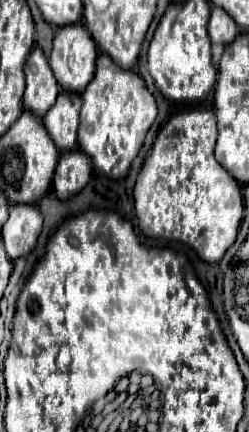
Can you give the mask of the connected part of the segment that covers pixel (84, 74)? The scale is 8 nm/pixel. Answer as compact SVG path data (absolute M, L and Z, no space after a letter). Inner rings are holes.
M82 23L76 27L60 27L54 35L50 67L64 91L84 91L96 67L98 49Z

